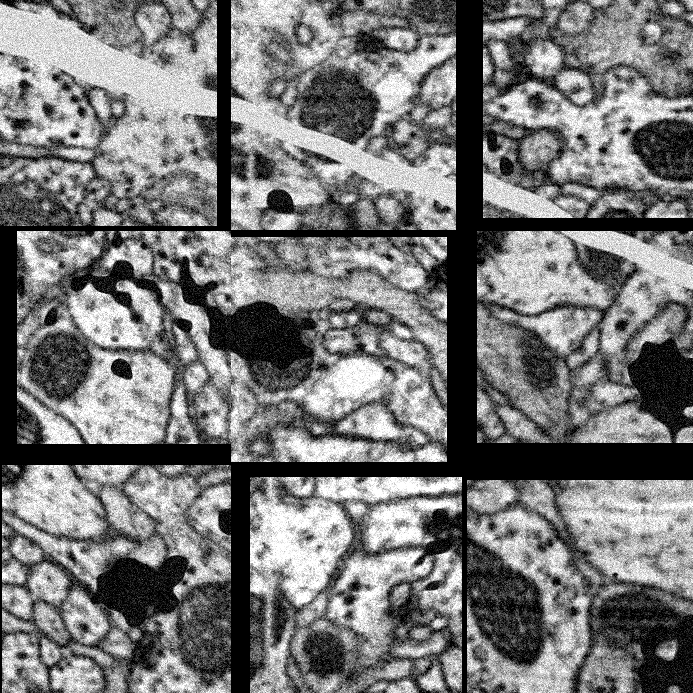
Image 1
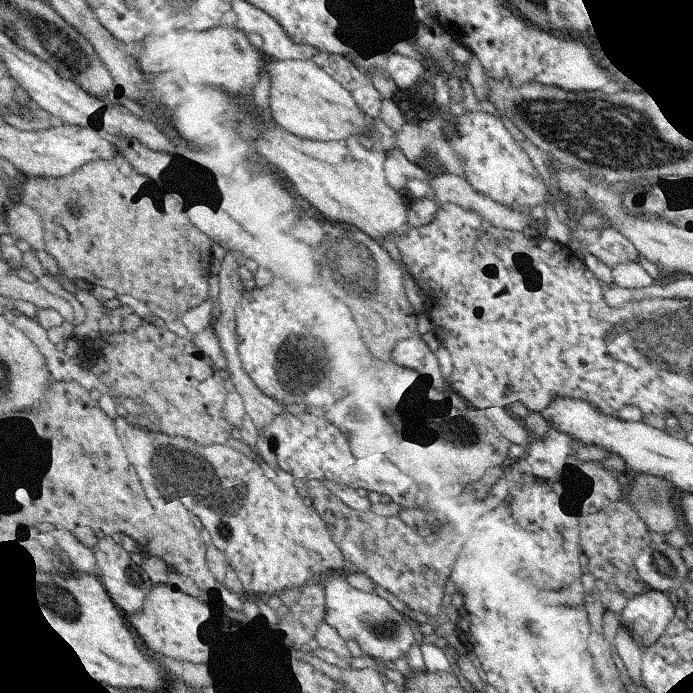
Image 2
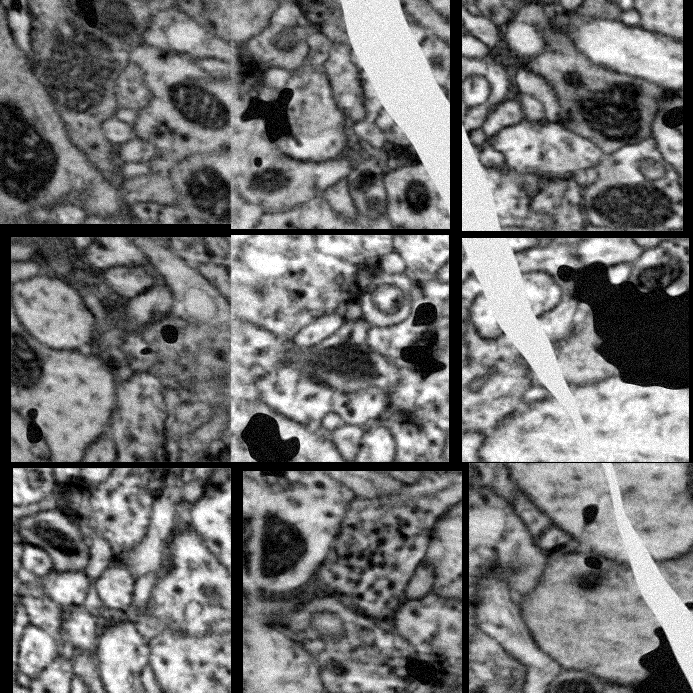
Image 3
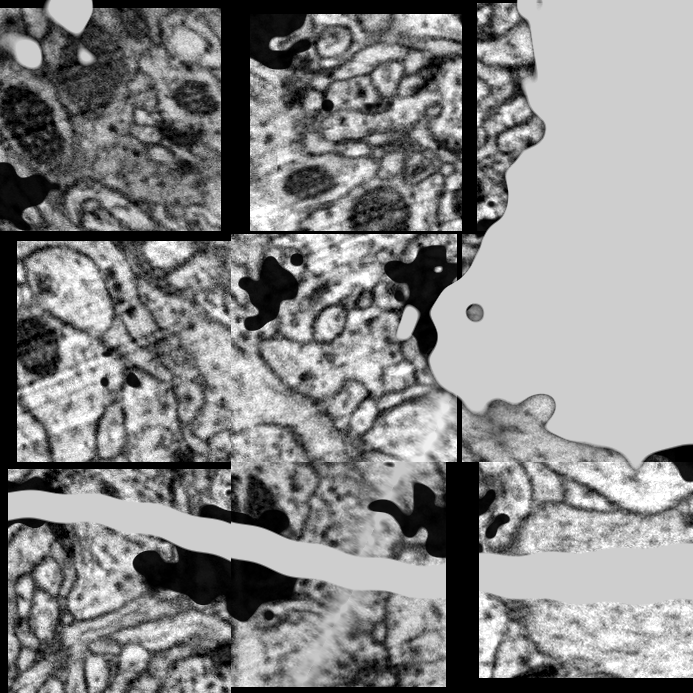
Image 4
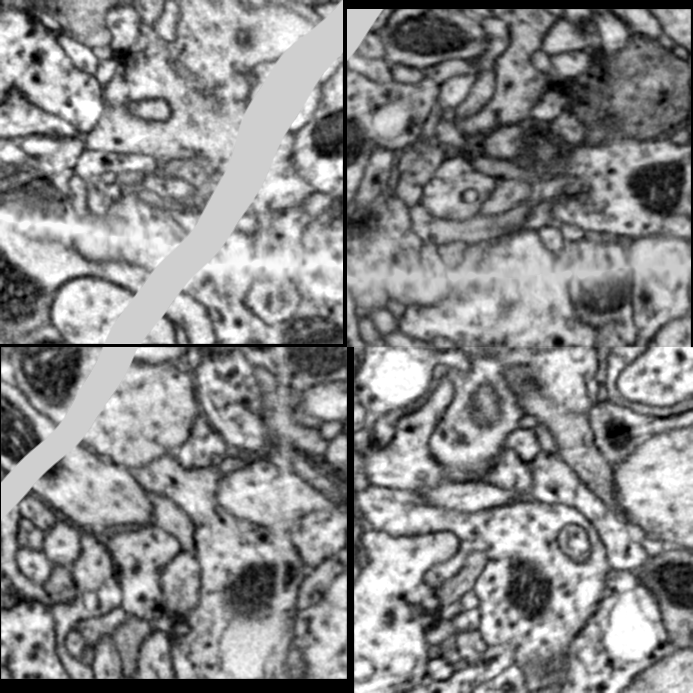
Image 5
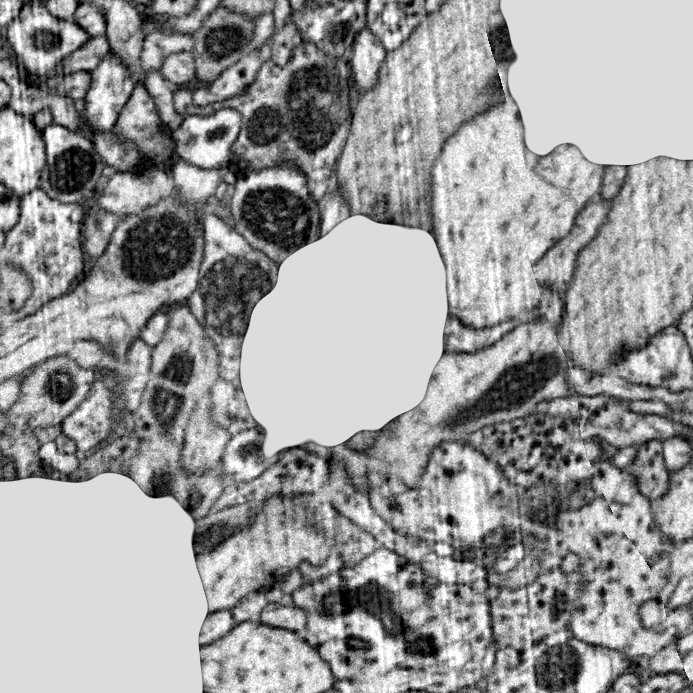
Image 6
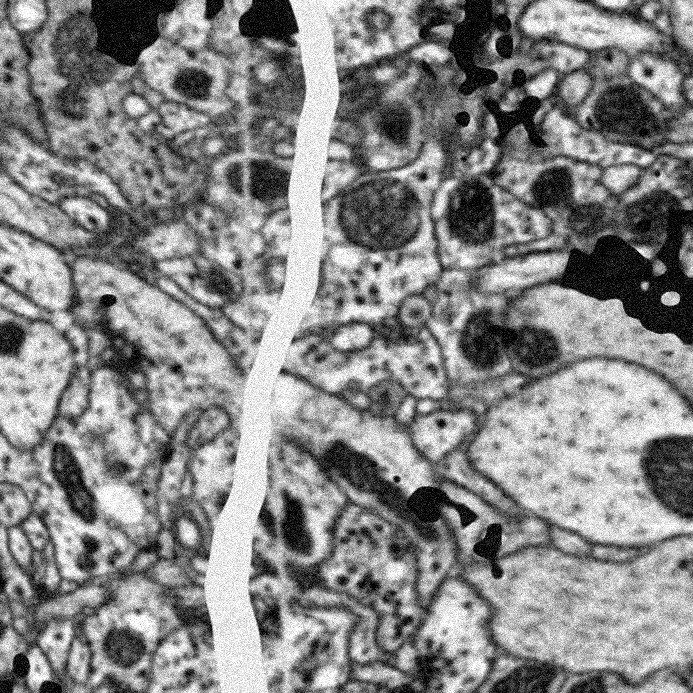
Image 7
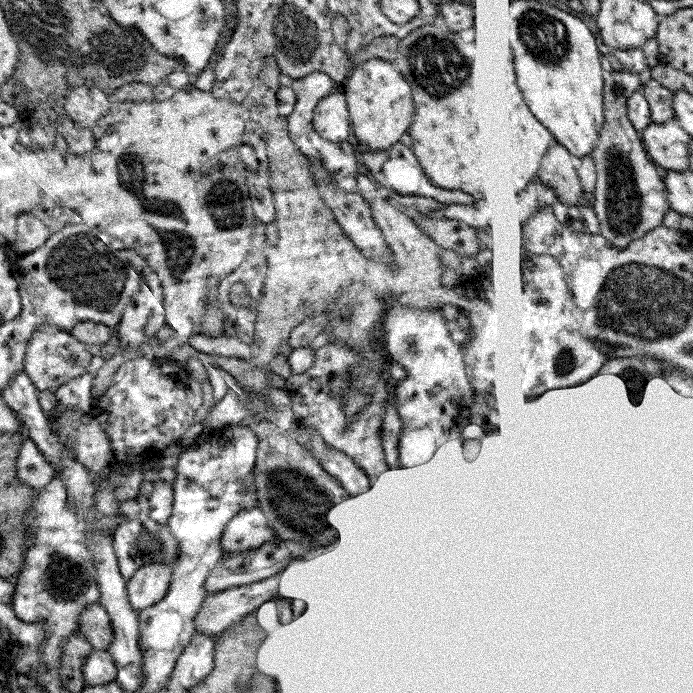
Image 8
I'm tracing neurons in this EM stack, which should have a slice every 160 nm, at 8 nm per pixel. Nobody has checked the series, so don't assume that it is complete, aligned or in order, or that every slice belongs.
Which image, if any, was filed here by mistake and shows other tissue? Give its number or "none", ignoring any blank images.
2

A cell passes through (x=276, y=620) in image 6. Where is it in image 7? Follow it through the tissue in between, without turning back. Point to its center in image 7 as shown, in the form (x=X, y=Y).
(x=74, y=401)

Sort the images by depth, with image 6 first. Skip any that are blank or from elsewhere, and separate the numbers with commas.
6, 7, 4, 3, 8, 1, 5

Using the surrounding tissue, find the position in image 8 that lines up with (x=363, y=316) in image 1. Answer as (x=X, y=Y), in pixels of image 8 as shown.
(x=290, y=381)

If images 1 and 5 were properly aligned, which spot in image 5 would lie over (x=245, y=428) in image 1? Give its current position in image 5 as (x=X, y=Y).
(x=291, y=404)

